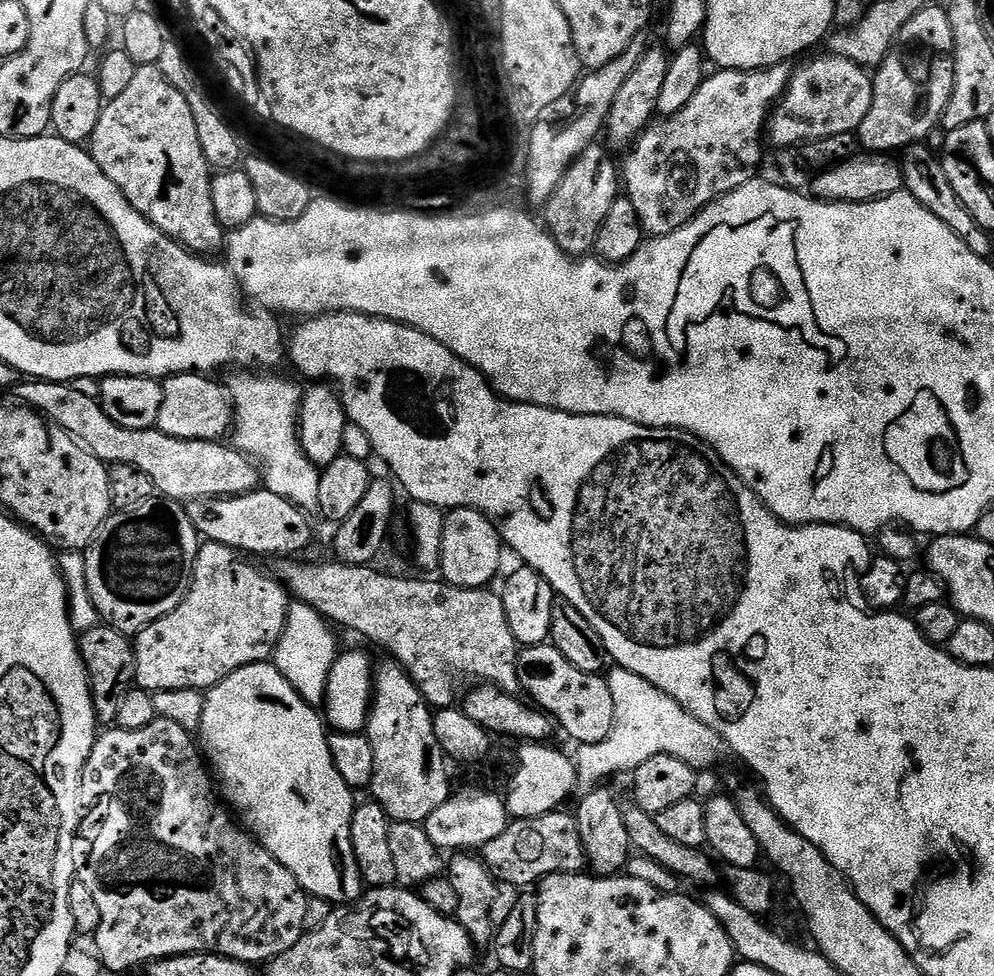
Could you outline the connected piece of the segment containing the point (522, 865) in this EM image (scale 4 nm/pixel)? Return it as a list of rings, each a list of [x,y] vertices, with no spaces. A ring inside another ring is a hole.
[[[557,810],[525,820],[513,819],[498,838],[486,842],[482,849],[484,864],[502,884],[514,884],[527,889],[527,884],[539,885],[541,880],[563,872],[583,873],[586,868],[582,838],[578,834],[575,815]]]

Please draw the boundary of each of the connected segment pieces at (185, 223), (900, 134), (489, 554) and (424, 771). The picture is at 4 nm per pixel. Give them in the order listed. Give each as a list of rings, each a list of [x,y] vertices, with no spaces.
[[[159,64],[139,65],[134,78],[126,85],[126,91],[119,98],[114,98],[105,103],[102,118],[98,118],[98,127],[95,128],[90,141],[90,154],[94,158],[94,162],[98,162],[102,174],[106,174],[106,178],[110,178],[110,182],[114,182],[114,186],[118,186],[118,190],[122,190],[122,194],[128,199],[130,206],[134,206],[134,210],[141,212],[154,227],[162,230],[162,234],[166,234],[171,240],[175,240],[183,248],[188,249],[189,252],[195,252],[205,258],[211,257],[213,255],[211,252],[216,252],[219,248],[221,251],[225,247],[226,229],[221,226],[214,214],[214,198],[212,197],[214,172],[213,169],[208,167],[206,154],[202,154],[202,142],[198,142],[198,126],[194,122],[190,102],[186,102],[186,98],[178,90],[178,86],[174,86],[170,82],[170,78],[166,78],[166,74],[162,74]]]
[[[929,6],[923,8],[896,35],[896,44],[890,50],[879,68],[872,76],[872,101],[870,110],[866,110],[866,118],[862,118],[858,129],[860,147],[868,154],[896,154],[914,144],[927,141],[932,127],[939,125],[944,118],[946,106],[952,100],[954,90],[954,74],[956,73],[956,47],[954,46],[954,30],[950,26],[950,18],[943,7]]]
[[[453,508],[445,515],[442,530],[442,554],[439,575],[445,584],[459,588],[488,588],[500,572],[500,563],[506,556],[498,530],[484,512],[473,508]]]
[[[395,662],[375,669],[374,697],[366,735],[374,751],[374,776],[370,794],[394,822],[421,824],[451,797],[447,759],[443,745],[434,734],[433,711],[425,702],[408,671]]]

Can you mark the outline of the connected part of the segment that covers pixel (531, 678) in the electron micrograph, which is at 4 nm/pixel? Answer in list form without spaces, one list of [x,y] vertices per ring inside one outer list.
[[[548,642],[525,647],[517,655],[516,673],[521,689],[528,691],[537,700],[535,703],[559,727],[561,724],[565,734],[576,740],[577,745],[597,744],[610,734],[614,726],[614,698],[603,675],[578,670],[578,666],[566,662],[560,651]]]

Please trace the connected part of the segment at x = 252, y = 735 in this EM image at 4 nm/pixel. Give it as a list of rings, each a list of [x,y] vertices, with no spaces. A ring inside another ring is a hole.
[[[268,662],[248,664],[244,668],[239,668],[236,672],[231,672],[221,684],[216,684],[212,688],[207,689],[204,697],[198,744],[202,749],[202,755],[207,767],[211,769],[215,779],[218,781],[218,792],[222,797],[223,803],[235,813],[239,823],[245,829],[250,830],[251,835],[255,837],[259,844],[267,852],[272,852],[274,858],[278,859],[282,866],[286,866],[298,878],[299,885],[304,888],[308,895],[329,900],[332,904],[355,903],[363,896],[364,883],[361,878],[361,872],[358,870],[357,858],[354,857],[353,840],[350,838],[352,810],[354,807],[352,796],[354,796],[354,792],[346,782],[342,782],[342,774],[338,774],[338,770],[334,766],[334,758],[330,758],[328,737],[329,733],[326,731],[326,724],[322,719],[321,713],[313,705],[305,702],[296,693],[294,686],[290,686],[290,682],[286,682],[286,678],[282,678],[280,671]]]

